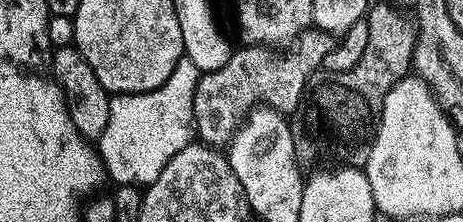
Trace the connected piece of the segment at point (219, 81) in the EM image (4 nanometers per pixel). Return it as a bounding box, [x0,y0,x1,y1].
[193,34,335,146]

